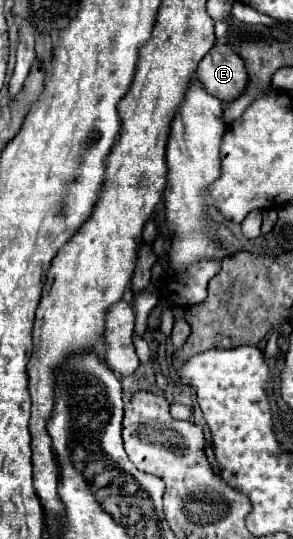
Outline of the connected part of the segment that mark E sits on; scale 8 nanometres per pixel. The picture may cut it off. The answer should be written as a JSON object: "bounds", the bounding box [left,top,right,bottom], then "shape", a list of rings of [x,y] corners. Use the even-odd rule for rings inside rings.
{"bounds":[197,44,247,102],"shape":[[[215,44],[199,62],[197,80],[221,102],[231,102],[241,96],[247,82],[247,70],[229,44]]]}

